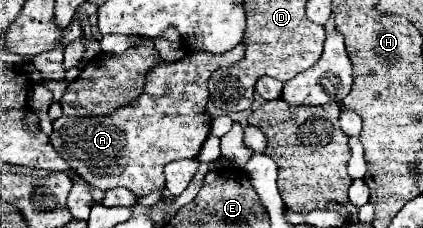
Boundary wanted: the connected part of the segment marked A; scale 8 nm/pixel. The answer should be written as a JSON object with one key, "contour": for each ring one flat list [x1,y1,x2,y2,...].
{"contour":[[241,42,233,52,227,52,225,56,209,56,209,52,195,52,187,54,179,62,161,62,153,72,147,74,147,82,143,88,143,94,131,104,117,108,113,114,107,116,61,116,53,120,53,132,49,136,51,146,59,152,63,160,69,162,69,166,79,172,79,176,95,186,95,188,111,188,111,186,125,186,131,192,143,194,153,192,159,188,159,168,173,160,181,158,197,158,207,134,209,124,201,118,205,112,209,92,207,92,207,80,217,68,233,66,245,56,245,44]]}

